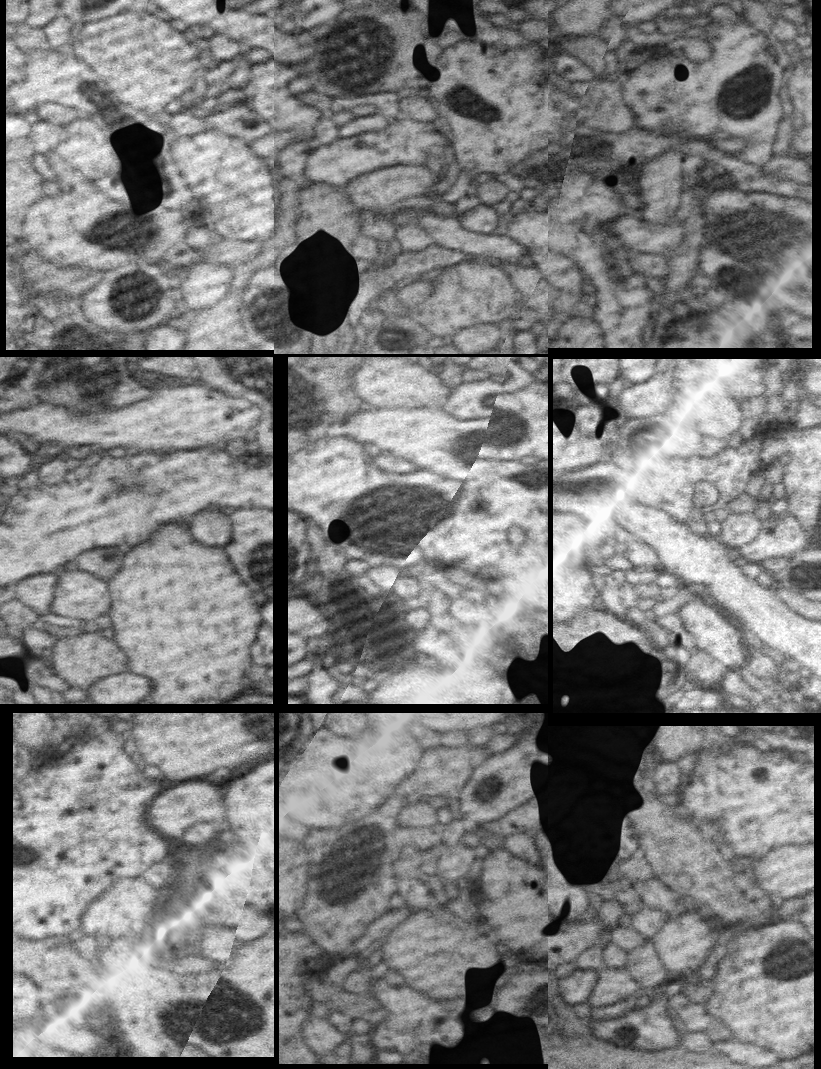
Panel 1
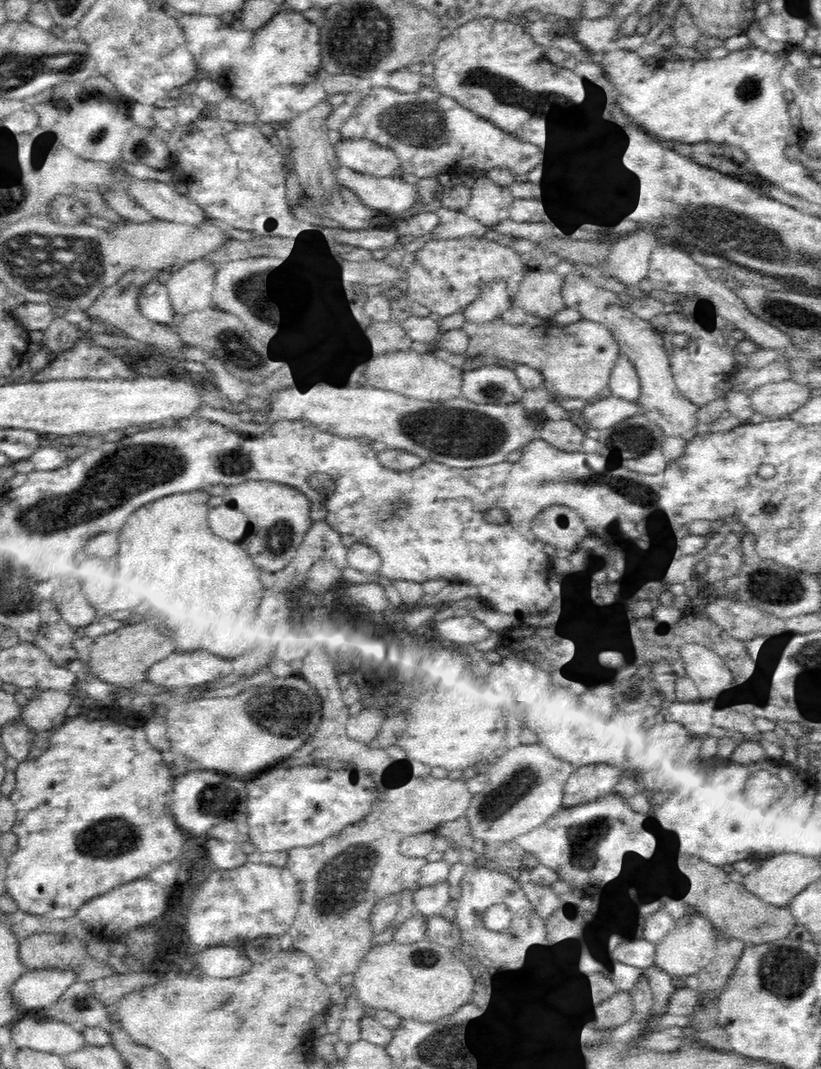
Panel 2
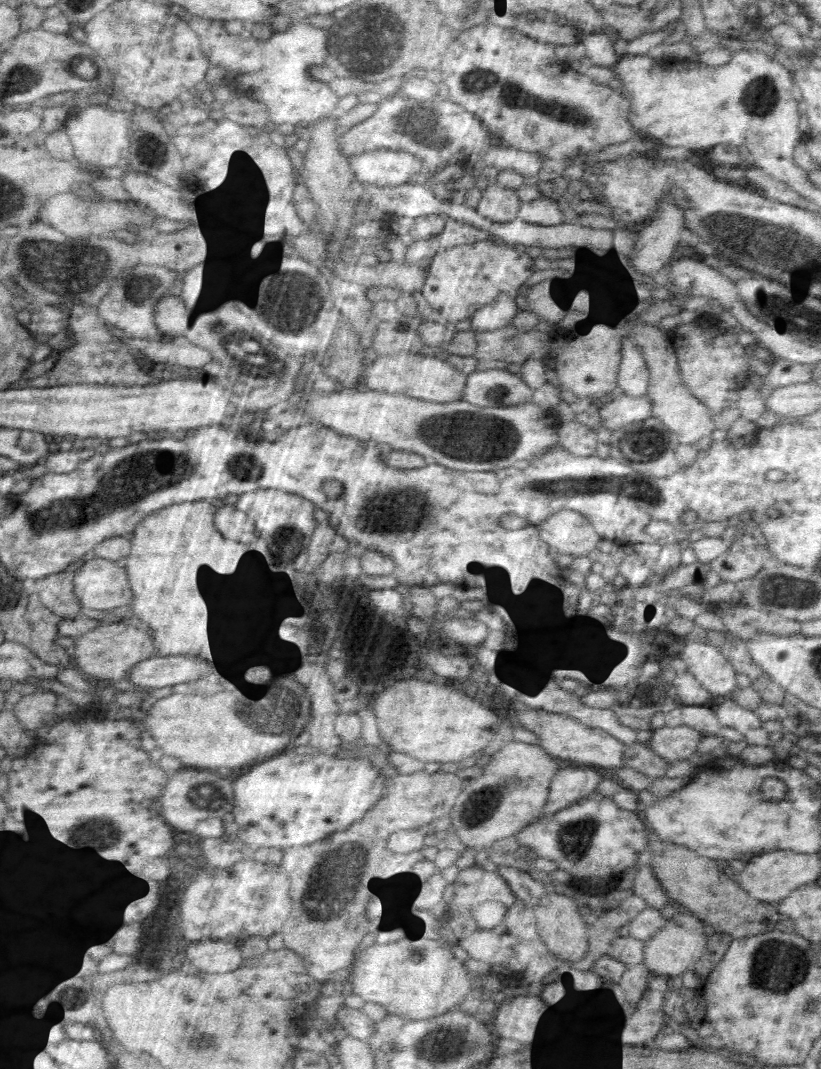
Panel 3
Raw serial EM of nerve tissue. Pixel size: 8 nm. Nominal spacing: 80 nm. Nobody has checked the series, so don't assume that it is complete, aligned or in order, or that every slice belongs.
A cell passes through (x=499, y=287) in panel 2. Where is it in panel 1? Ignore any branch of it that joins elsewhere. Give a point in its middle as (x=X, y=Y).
(x=480, y=338)

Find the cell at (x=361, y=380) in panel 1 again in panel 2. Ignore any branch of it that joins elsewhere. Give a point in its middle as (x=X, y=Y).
(x=418, y=376)

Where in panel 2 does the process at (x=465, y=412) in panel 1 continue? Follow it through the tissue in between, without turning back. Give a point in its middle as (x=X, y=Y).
(x=494, y=385)

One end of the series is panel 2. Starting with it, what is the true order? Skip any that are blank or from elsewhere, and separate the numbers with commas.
2, 3, 1

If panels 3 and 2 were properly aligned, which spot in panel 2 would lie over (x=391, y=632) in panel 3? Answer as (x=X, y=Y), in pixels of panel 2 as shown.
(x=381, y=631)

